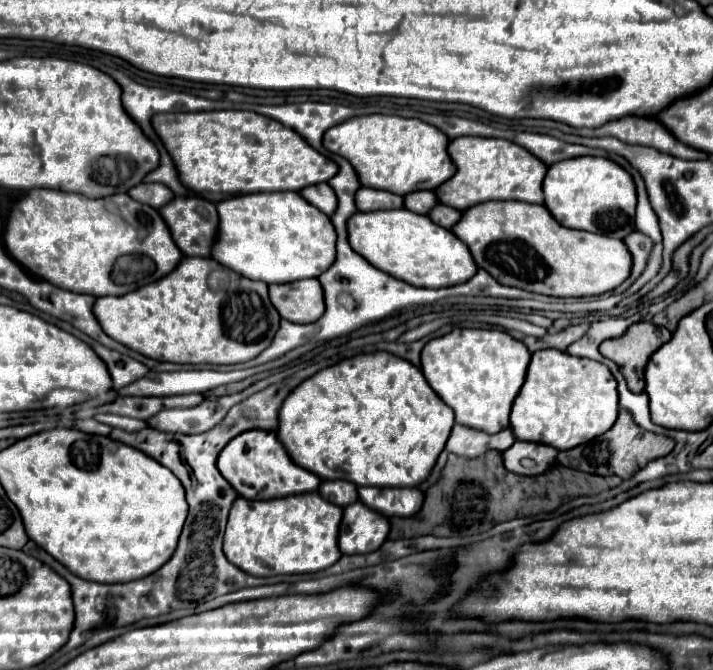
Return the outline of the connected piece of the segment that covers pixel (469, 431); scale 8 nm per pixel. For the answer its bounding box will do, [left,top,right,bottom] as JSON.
[445,424,495,458]

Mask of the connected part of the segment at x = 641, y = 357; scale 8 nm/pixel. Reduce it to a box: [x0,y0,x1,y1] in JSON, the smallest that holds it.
[599,322,671,392]

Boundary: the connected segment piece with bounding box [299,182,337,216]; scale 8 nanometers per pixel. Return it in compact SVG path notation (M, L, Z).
M325 182L325 184L315 184L315 186L307 186L303 190L299 190L299 194L311 202L315 208L319 208L323 214L331 216L335 212L335 206L337 206L337 198L335 198L335 192L331 190L331 186Z

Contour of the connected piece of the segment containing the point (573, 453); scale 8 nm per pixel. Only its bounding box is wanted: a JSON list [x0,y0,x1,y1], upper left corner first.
[557,410,675,478]

